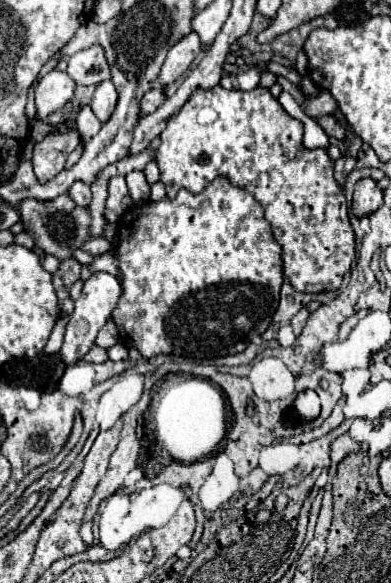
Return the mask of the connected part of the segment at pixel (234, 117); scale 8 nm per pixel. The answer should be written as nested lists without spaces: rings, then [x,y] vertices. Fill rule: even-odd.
[[[217,84],[209,90],[197,88],[183,108],[169,118],[167,128],[159,136],[161,146],[155,152],[155,162],[169,198],[173,198],[181,188],[199,194],[217,176],[227,176],[235,186],[251,192],[263,206],[265,220],[271,224],[273,236],[283,248],[285,278],[289,278],[295,290],[317,294],[341,286],[343,276],[349,272],[355,258],[355,236],[349,224],[345,196],[333,178],[333,160],[325,150],[301,148],[301,134],[301,122],[287,116],[267,88],[241,92],[225,90]]]

